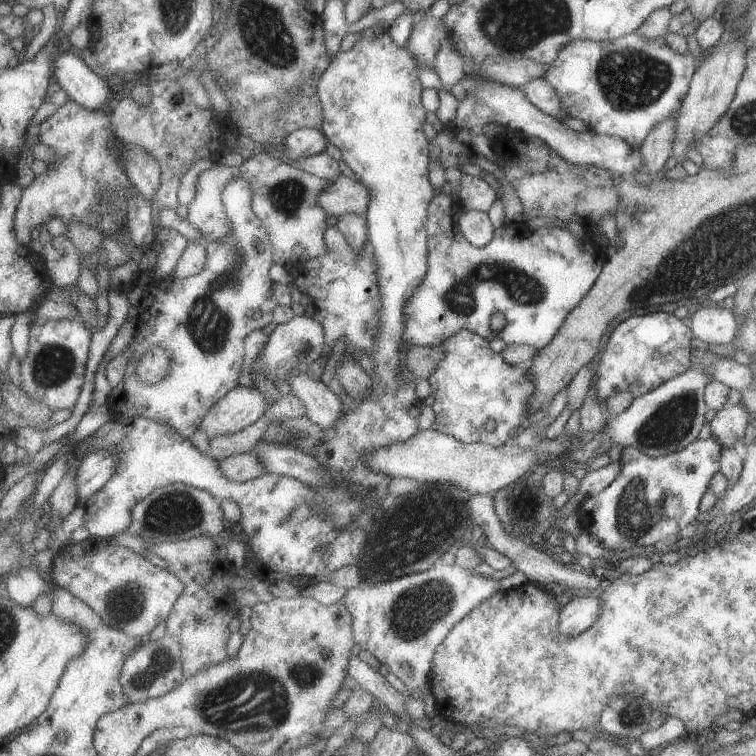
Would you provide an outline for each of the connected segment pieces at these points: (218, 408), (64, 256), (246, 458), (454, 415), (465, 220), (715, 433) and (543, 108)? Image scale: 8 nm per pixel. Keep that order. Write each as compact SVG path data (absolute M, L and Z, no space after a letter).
M253 386L247 388L238 387L214 405L214 408L203 420L199 430L203 430L209 440L216 435L233 435L258 422L267 410L267 398L265 398L265 394L261 390L257 390Z
M66 235L45 244L43 258L56 287L67 290L77 286L82 274L83 254Z
M253 451L229 456L220 466L229 481L248 482L268 473Z
M466 329L452 335L443 346L445 357L442 362L439 362L439 367L429 379L435 399L432 409L436 414L436 422L431 429L457 438L463 443L484 443L499 447L541 420L548 405L544 405L539 411L533 413L528 410L526 403L530 401L530 395L534 393L534 384L531 383L530 375L526 372L524 365L506 364L501 354L496 354L489 348L489 341L474 331Z
M462 211L457 214L455 224L471 245L485 247L495 237L491 218L484 211Z
M727 404L710 421L711 436L719 440L741 440L748 422L747 410L742 405Z
M541 77L529 80L518 88L522 91L526 100L545 115L555 118L558 116L567 116L567 114L561 109L559 98L556 98L557 94L555 94L551 89L551 86L548 86L547 82L542 80Z

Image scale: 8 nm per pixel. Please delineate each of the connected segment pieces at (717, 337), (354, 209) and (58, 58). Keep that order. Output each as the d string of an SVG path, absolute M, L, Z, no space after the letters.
M722 306L699 308L691 315L688 328L693 336L707 344L731 344L736 328L734 315Z
M346 172L322 192L319 200L326 212L334 217L345 214L365 216L370 206L370 188Z
M58 52L53 57L52 70L70 99L89 109L113 112L119 96L111 92L107 79L95 74L79 53Z

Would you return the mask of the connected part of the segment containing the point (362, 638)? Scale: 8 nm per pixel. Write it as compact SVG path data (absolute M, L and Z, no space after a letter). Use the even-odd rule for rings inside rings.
M441 559L429 570L418 574L407 574L405 577L393 579L377 585L363 583L359 587L349 589L345 595L347 609L354 619L354 642L360 649L367 650L376 659L389 668L389 672L398 677L408 688L412 697L421 699L424 713L428 719L437 714L437 705L430 689L430 673L434 666L435 654L446 642L454 627L463 621L477 606L491 599L501 591L499 582L493 578L485 578L472 569L456 565L446 565Z

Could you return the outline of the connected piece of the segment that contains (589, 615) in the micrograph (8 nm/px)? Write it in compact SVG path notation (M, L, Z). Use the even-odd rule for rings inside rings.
M578 596L563 606L559 614L559 635L574 638L590 628L600 614L600 603L595 596Z

